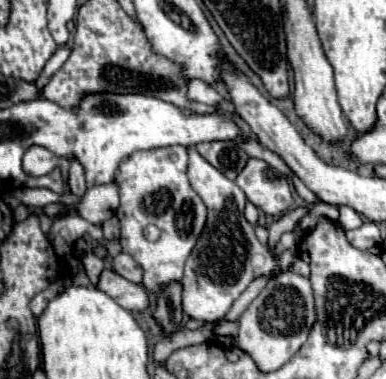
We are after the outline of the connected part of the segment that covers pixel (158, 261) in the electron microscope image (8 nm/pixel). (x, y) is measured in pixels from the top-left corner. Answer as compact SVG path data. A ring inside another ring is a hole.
M167 146L135 152L121 162L115 180L121 196L121 204L115 212L121 222L121 246L123 252L133 256L145 270L143 286L157 292L161 284L181 280L185 260L207 220L205 202L195 194L187 180L187 148ZM149 224L155 224L161 230L161 236L155 242L149 242L143 236L143 230Z

